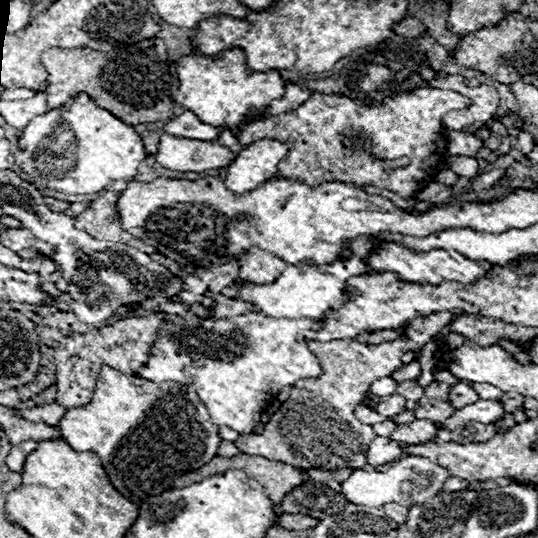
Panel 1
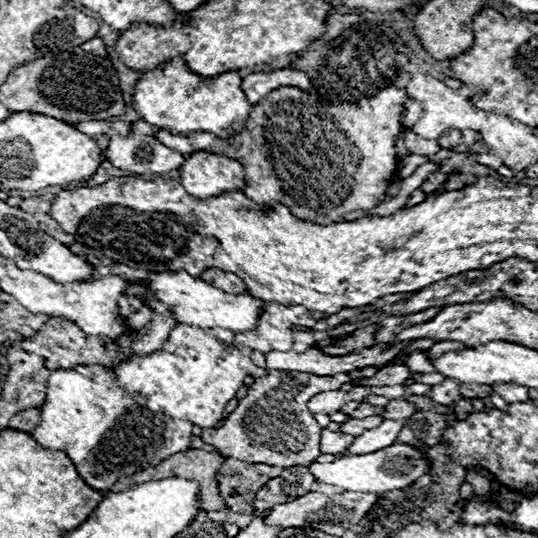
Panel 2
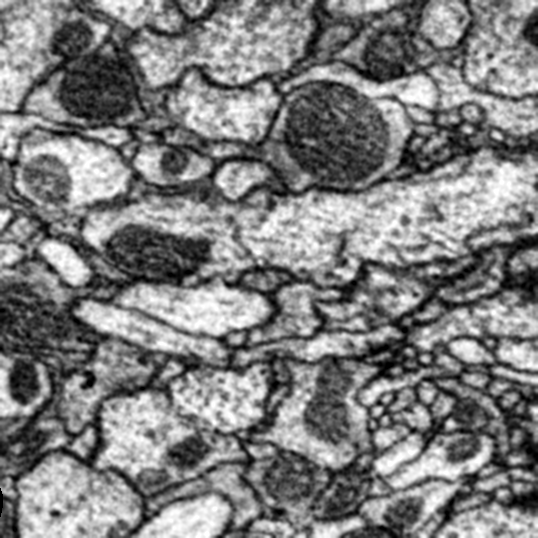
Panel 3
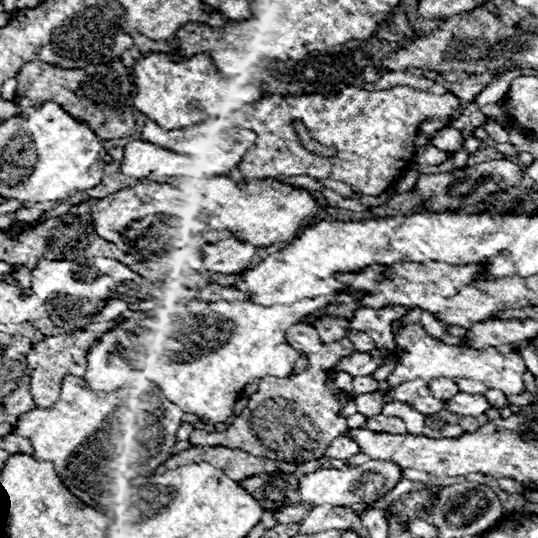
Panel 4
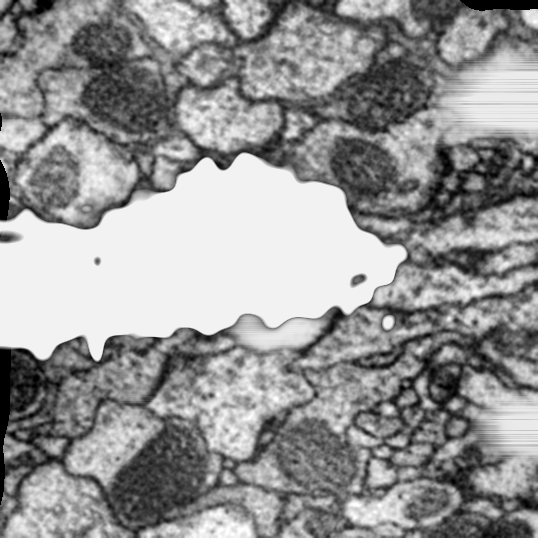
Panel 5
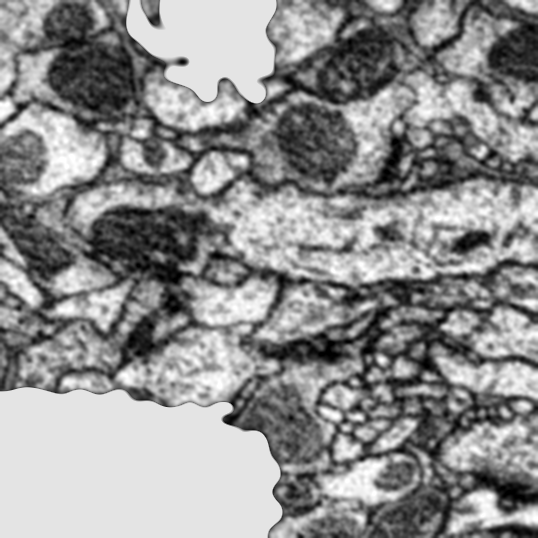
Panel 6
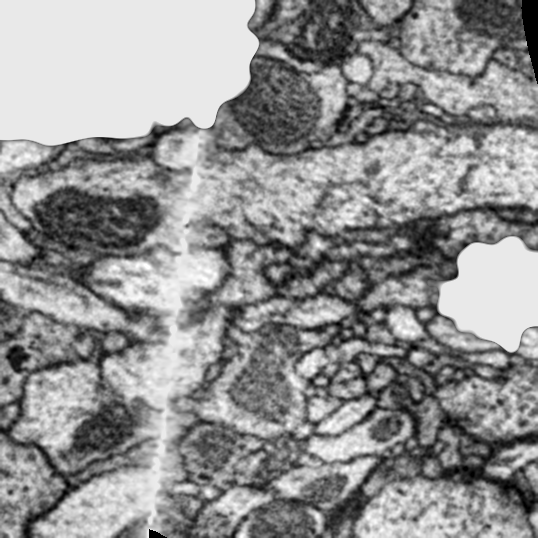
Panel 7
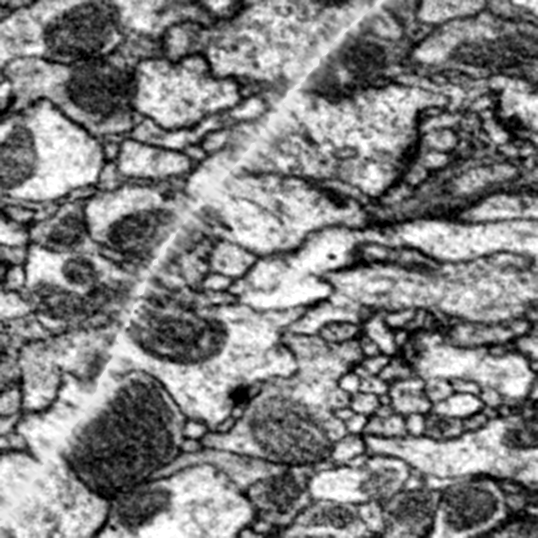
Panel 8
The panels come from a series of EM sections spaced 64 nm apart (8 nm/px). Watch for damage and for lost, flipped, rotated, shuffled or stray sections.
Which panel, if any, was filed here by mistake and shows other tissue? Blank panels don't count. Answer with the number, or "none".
none

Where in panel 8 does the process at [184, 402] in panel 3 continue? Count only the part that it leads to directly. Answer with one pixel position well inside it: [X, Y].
[241, 345]

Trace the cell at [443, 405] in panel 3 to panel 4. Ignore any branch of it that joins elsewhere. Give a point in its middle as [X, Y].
[439, 387]

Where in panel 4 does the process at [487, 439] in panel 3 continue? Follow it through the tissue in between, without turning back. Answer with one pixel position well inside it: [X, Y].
[369, 483]

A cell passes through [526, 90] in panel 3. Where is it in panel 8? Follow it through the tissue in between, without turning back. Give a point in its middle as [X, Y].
[484, 45]

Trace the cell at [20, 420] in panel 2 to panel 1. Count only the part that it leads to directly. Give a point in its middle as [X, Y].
[52, 414]

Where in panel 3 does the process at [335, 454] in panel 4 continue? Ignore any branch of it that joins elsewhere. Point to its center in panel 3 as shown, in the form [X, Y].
[385, 437]

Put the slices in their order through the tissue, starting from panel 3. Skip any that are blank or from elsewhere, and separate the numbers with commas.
3, 7, 2, 6, 5, 1, 8, 4

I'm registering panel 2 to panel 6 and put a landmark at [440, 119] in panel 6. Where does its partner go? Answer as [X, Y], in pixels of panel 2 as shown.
[452, 128]

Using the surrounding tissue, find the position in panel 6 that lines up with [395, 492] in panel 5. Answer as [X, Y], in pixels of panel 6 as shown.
[359, 469]

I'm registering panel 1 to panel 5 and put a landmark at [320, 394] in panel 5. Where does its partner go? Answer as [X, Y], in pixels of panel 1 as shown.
[323, 367]

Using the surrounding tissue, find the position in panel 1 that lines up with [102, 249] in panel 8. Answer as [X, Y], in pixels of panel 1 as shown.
[143, 240]

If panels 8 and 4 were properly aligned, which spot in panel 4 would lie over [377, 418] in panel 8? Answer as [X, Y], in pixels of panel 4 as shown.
[374, 416]

